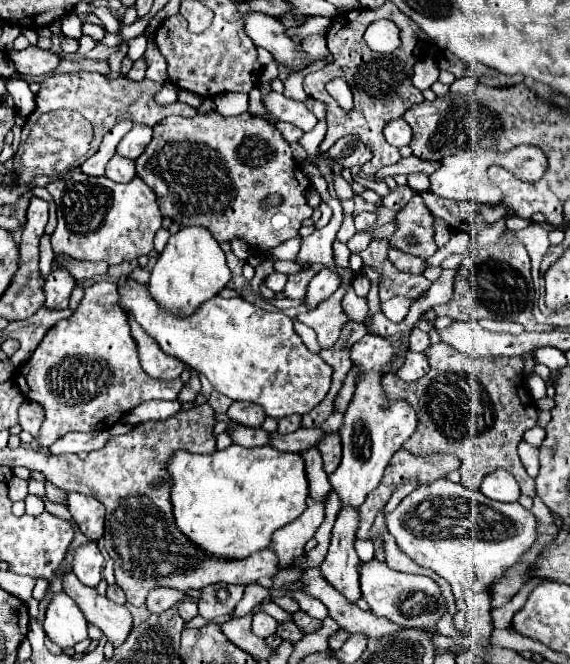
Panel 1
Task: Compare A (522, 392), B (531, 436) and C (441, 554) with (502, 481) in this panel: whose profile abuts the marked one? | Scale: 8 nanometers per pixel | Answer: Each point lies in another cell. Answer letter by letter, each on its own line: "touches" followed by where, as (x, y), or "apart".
A: touches (510, 476)
B: apart
C: touches (496, 500)

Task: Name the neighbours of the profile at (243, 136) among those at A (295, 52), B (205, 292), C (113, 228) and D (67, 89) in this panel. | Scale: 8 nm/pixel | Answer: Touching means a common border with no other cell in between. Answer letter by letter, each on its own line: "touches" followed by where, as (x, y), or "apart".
A: apart
B: touches (205, 229)
C: touches (153, 193)
D: touches (166, 117)

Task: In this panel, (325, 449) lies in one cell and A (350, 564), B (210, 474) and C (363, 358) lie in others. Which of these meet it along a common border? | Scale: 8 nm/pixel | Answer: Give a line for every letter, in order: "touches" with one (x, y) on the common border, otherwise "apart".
A: apart
B: apart
C: touches (341, 453)

